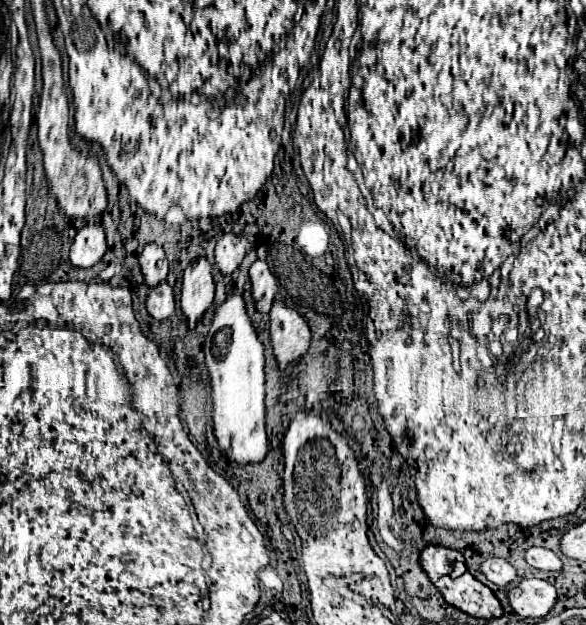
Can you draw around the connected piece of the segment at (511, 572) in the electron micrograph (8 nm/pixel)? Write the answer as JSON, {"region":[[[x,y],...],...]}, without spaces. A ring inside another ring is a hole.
{"region":[[[491,557],[487,561],[481,563],[481,571],[485,573],[485,577],[499,585],[499,587],[505,587],[509,585],[515,577],[517,577],[517,571],[513,565],[509,565],[505,559],[497,559],[497,557]]]}

